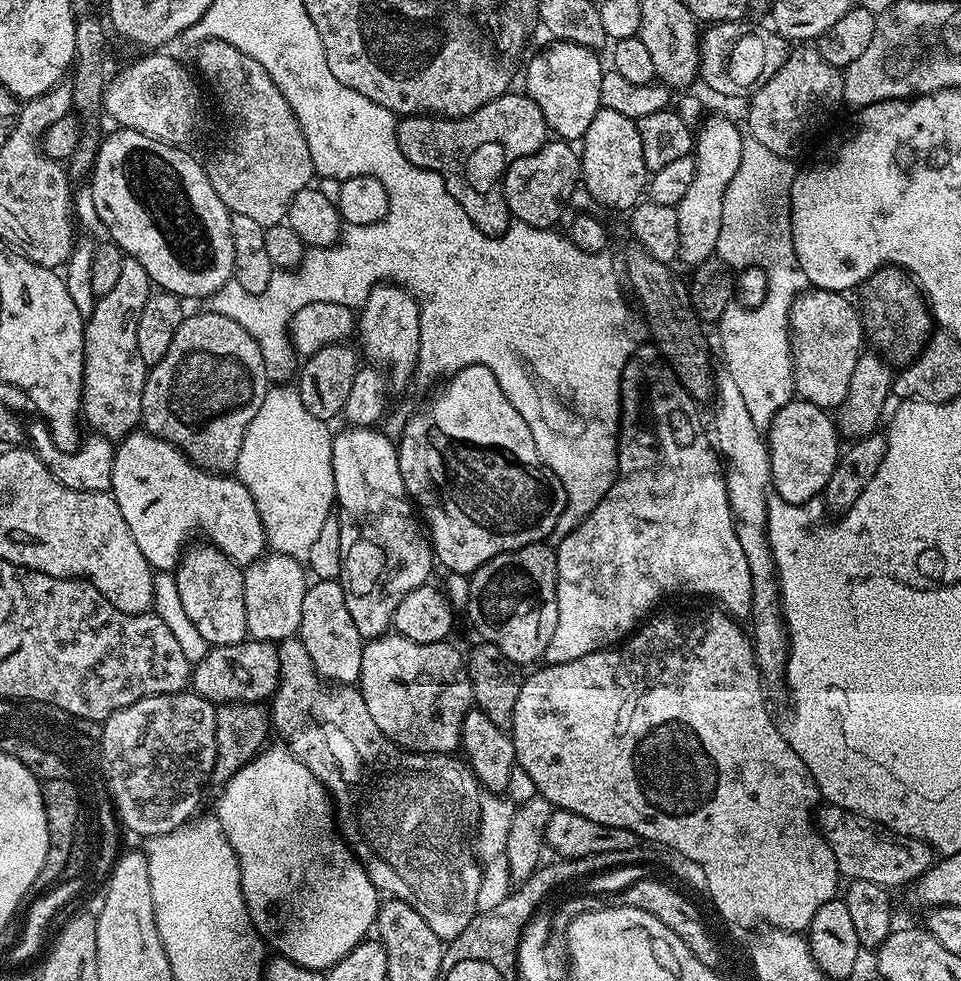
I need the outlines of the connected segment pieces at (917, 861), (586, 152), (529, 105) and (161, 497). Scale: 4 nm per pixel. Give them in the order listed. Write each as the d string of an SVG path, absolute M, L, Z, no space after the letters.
M821 807L818 812L818 824L830 850L834 850L841 877L849 881L861 879L878 883L887 890L895 890L899 884L911 885L919 876L930 871L934 863L934 849L924 840L913 836L900 836L888 828L865 822L861 817L853 816L843 808Z
M601 106L590 122L590 130L582 137L580 157L580 174L582 188L585 188L594 199L616 212L627 213L645 199L650 173L646 158L642 158L642 138L638 138L638 126L635 120L618 114Z
M507 92L496 99L492 99L486 106L479 107L470 115L461 117L434 117L420 113L416 116L403 117L396 128L399 149L405 154L412 165L422 169L437 171L446 182L446 190L466 210L466 214L478 226L478 230L489 234L503 234L508 231L510 213L508 203L504 201L503 183L504 172L508 165L507 148L517 140L524 140L524 148L536 151L547 143L550 134L545 115L541 107L527 93Z
M137 430L119 441L112 460L112 488L142 558L156 572L172 572L179 565L196 528L235 564L249 566L265 555L262 518L244 483L228 474L205 472L162 438Z

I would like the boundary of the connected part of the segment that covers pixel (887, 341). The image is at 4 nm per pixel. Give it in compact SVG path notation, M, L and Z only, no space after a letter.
M895 266L881 268L872 277L870 287L868 301L862 305L867 335L893 365L907 366L919 356L920 349L928 343L928 337L933 331L934 321L929 305L921 289Z

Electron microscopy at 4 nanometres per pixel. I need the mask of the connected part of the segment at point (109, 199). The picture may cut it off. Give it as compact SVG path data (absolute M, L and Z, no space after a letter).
M117 127L116 132L110 131L103 137L96 154L96 162L92 167L90 175L90 191L94 198L94 210L98 210L98 218L101 225L110 235L111 243L116 244L124 251L125 257L137 260L142 266L142 270L146 270L146 274L152 280L153 285L157 289L165 292L173 292L176 296L196 300L213 296L218 290L222 290L222 286L226 286L233 279L235 270L235 250L234 235L231 234L231 220L233 215L228 211L228 207L222 202L222 198L218 198L218 193L214 190L214 186L210 186L210 178L203 163L199 164L194 157L188 153L183 147L167 144L158 138L150 138L146 134L142 134L133 128Z

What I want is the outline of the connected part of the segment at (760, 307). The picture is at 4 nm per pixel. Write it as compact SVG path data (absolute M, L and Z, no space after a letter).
M777 270L768 276L768 289L760 304L744 307L733 302L720 315L718 321L720 344L724 347L724 360L728 363L725 364L726 371L732 375L734 382L738 382L738 390L742 390L742 402L746 402L746 410L750 410L750 418L754 420L754 426L761 430L767 430L776 417L777 410L789 404L794 398L795 382L792 377L788 316L791 313L791 304L801 292L805 291L805 288L806 281L799 270Z

